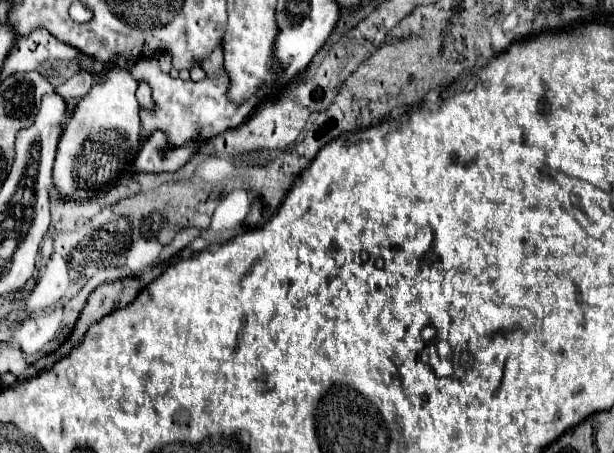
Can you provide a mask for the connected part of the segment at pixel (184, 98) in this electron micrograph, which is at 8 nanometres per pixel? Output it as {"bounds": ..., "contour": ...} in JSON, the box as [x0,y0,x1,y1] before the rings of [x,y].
{"bounds":[130,59,258,143],"contour":[[[140,59],[138,63],[130,69],[130,73],[138,81],[146,81],[152,89],[152,99],[156,103],[156,111],[140,111],[142,119],[142,137],[148,137],[152,131],[162,129],[168,135],[170,143],[188,143],[190,139],[210,139],[214,135],[220,135],[226,129],[238,127],[244,123],[244,119],[254,111],[258,105],[256,99],[250,99],[248,103],[236,107],[228,101],[226,97],[226,87],[228,87],[228,77],[222,73],[218,79],[210,81],[182,81],[182,79],[172,79],[168,73],[162,73],[158,67],[157,59]]]}

